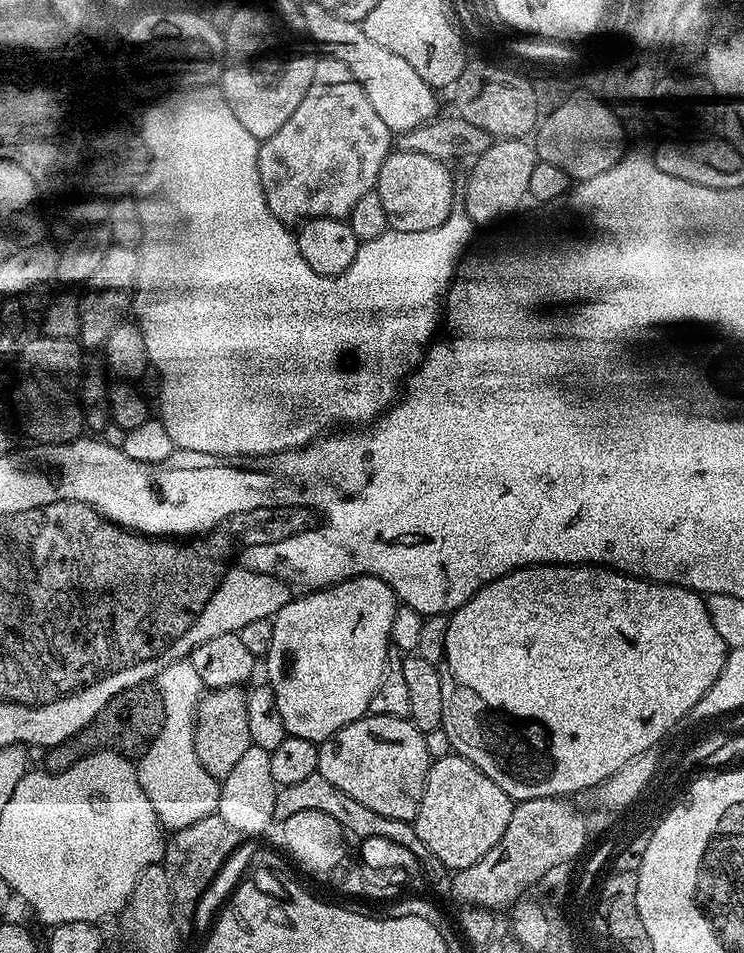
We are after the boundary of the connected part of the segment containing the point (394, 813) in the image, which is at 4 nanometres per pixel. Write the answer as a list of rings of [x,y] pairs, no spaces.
[[[364,716],[361,720],[350,722],[350,726],[342,726],[328,740],[319,745],[317,773],[326,782],[331,782],[342,790],[342,794],[350,794],[354,802],[362,802],[374,814],[382,814],[386,818],[415,821],[418,806],[422,802],[422,794],[428,777],[430,757],[426,750],[424,733],[419,732],[407,718],[393,716]]]

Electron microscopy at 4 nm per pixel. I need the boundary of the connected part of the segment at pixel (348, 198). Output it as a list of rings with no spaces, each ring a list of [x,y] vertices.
[[[324,56],[317,59],[314,66],[314,78],[310,82],[310,90],[306,90],[306,98],[302,98],[298,110],[294,110],[294,114],[290,114],[290,119],[277,132],[270,134],[270,138],[260,141],[258,178],[262,178],[262,190],[266,194],[266,206],[270,206],[270,214],[274,214],[274,218],[278,218],[282,223],[289,226],[299,226],[306,220],[322,218],[323,216],[335,220],[347,220],[354,210],[358,198],[362,198],[362,194],[375,189],[378,182],[378,170],[382,170],[382,162],[386,162],[386,158],[389,152],[393,151],[393,148],[394,134],[386,126],[386,122],[382,122],[382,118],[378,118],[374,106],[370,106],[370,98],[366,98],[366,92],[362,90],[362,86],[358,86],[358,82],[352,79],[350,70],[346,70],[346,65],[335,60],[333,56]]]

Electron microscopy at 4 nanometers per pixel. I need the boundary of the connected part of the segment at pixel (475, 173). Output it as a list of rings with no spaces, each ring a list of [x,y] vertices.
[[[527,139],[523,140],[496,140],[477,160],[471,161],[468,172],[468,181],[464,184],[464,204],[462,210],[472,219],[473,225],[492,224],[503,216],[508,216],[523,200],[529,199],[530,173],[534,171],[537,162],[535,147]]]

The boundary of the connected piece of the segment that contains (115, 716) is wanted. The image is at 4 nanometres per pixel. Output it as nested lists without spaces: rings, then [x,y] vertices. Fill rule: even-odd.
[[[145,682],[122,690],[91,720],[76,736],[71,736],[71,744],[112,744],[118,746],[118,754],[138,758],[158,738],[164,721],[164,707],[160,691],[151,683]]]

